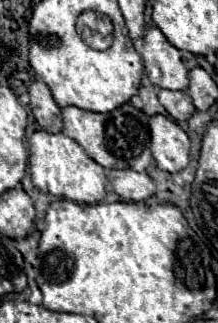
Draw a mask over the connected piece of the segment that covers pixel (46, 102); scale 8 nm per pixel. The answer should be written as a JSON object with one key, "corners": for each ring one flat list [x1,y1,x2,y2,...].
{"corners":[[35,81,29,87,29,97,31,97,31,103,29,103,31,113,35,121,41,125,41,129,47,133,59,133,63,129,61,109,53,101,49,87,43,81]]}

